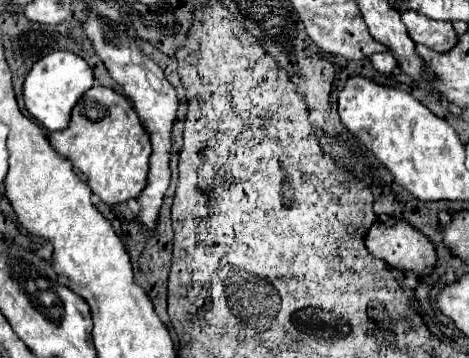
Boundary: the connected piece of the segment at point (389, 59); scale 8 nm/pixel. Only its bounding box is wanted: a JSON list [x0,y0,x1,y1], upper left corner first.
[369,52,397,74]

